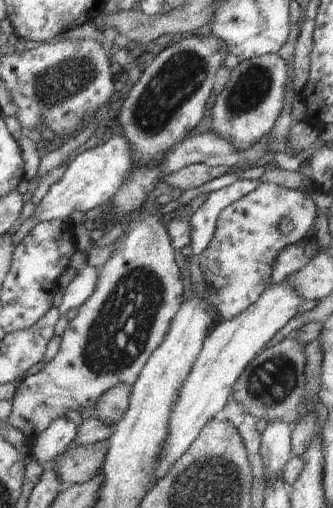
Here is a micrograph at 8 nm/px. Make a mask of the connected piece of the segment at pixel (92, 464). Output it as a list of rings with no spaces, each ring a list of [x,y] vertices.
[[[106,440],[98,441],[93,445],[75,446],[71,443],[64,451],[59,454],[53,461],[53,469],[57,472],[60,482],[64,484],[84,484],[97,477],[102,469],[108,452]]]

